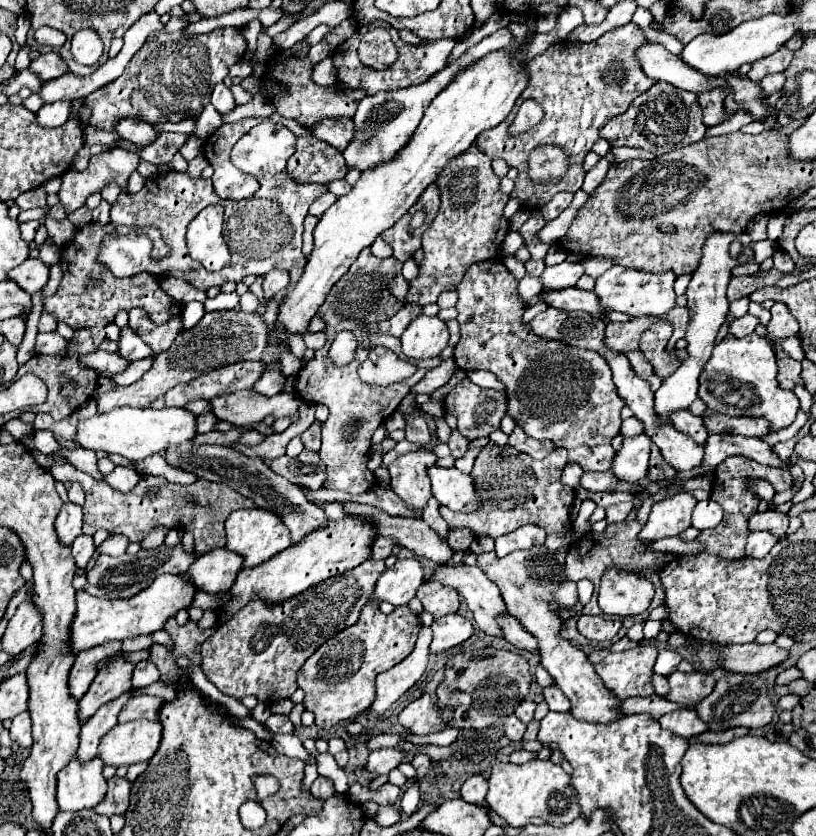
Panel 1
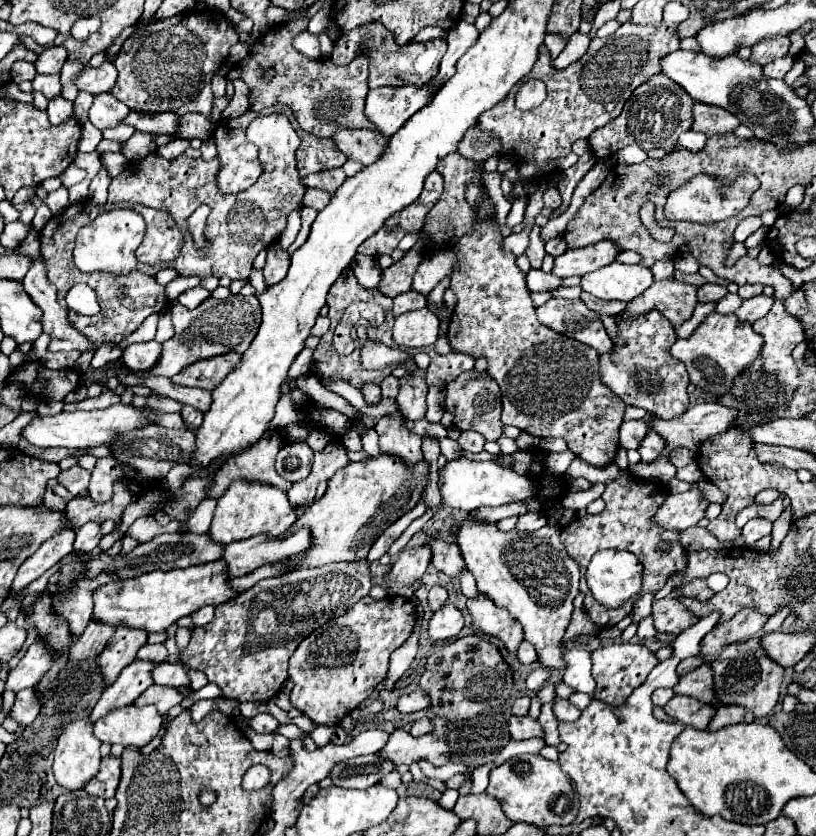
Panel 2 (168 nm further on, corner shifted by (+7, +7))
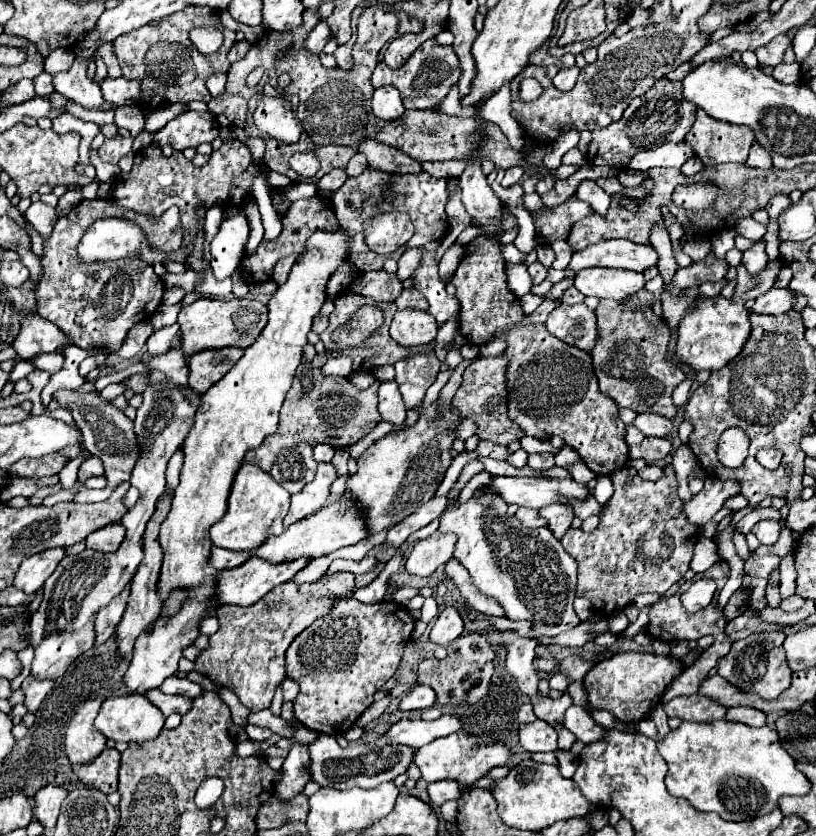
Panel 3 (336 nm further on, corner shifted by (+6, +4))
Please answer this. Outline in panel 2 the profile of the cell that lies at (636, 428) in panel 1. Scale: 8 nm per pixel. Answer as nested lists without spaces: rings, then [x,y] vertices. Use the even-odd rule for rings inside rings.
[[[636,420],[636,422],[624,422],[620,426],[620,446],[622,448],[638,448],[642,438],[646,436],[648,428],[642,420]]]

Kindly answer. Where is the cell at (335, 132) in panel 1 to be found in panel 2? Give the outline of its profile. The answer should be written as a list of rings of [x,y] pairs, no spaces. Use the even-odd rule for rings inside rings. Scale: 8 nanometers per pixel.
[[[342,128],[336,130],[330,140],[338,146],[340,152],[346,154],[350,160],[358,160],[360,164],[372,164],[384,150],[386,138],[380,138],[378,134],[370,130],[358,130],[358,128]]]

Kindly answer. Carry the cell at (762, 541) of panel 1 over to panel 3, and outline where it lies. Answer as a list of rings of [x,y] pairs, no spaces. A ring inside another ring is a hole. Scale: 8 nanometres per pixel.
[[[759,521],[759,525],[753,527],[753,533],[763,545],[775,545],[781,535],[781,525],[777,521]]]

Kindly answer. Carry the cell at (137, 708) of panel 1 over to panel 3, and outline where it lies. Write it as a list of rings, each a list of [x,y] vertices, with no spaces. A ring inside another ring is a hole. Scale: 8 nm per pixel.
[[[151,689],[151,691],[145,693],[145,697],[153,705],[157,705],[165,717],[169,717],[171,713],[185,715],[191,709],[191,699],[189,697],[183,697],[183,695],[165,695],[159,689]]]

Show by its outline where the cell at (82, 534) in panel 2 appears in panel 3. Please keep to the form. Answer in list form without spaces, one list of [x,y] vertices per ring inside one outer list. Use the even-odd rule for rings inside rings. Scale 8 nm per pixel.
[[[115,523],[115,525],[107,525],[103,529],[93,531],[91,537],[87,537],[85,541],[87,541],[89,549],[109,553],[109,551],[119,549],[123,539],[125,539],[125,527],[121,523]]]

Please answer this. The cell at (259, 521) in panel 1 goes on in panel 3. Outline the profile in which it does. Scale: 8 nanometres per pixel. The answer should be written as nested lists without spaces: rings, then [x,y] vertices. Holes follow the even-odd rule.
[[[243,463],[233,481],[233,489],[229,495],[229,509],[225,517],[211,527],[211,541],[215,547],[223,547],[229,551],[251,551],[267,541],[267,535],[283,533],[283,519],[289,511],[289,493],[265,471],[257,465]]]

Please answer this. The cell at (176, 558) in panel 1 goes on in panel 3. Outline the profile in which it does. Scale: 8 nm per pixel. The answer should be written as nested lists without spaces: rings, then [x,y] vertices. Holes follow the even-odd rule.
[[[221,547],[211,549],[211,565],[219,571],[235,569],[235,567],[243,565],[243,561],[247,561],[249,557],[251,557],[249,553],[235,553],[235,551],[227,551],[227,549],[221,549]]]

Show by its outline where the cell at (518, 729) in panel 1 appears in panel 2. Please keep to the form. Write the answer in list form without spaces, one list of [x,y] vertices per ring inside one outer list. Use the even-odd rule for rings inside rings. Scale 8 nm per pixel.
[[[510,716],[508,730],[514,740],[526,740],[534,736],[542,736],[542,728],[538,720],[532,720],[530,716]]]

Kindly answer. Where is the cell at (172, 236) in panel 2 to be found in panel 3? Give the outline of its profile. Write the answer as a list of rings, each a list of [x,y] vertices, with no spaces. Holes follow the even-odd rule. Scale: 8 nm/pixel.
[[[85,199],[73,207],[67,217],[57,221],[51,237],[45,241],[43,277],[37,289],[39,317],[55,323],[81,349],[107,347],[117,351],[135,323],[153,317],[155,309],[161,305],[165,285],[161,277],[155,275],[153,267],[139,257],[127,257],[127,261],[99,261],[99,265],[83,265],[83,261],[75,257],[75,245],[79,245],[79,237],[83,237],[87,225],[93,225],[103,217],[127,217],[129,221],[138,224],[145,232],[147,243],[157,249],[179,249],[183,231],[177,207],[171,207],[160,218],[151,218],[119,207],[113,201]],[[103,283],[107,283],[107,287],[103,287]]]

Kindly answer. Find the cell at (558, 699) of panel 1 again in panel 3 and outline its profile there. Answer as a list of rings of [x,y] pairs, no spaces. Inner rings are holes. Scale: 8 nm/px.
[[[571,705],[565,713],[565,727],[583,743],[589,743],[589,741],[599,741],[603,737],[603,733],[607,733],[605,727],[597,725],[591,715],[583,709],[583,707],[577,707],[577,705]]]

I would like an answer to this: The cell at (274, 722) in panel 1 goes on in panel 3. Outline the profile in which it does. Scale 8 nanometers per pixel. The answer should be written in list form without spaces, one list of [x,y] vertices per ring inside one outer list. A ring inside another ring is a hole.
[[[247,725],[245,727],[245,731],[247,731],[247,735],[249,735],[249,739],[251,741],[267,741],[273,733],[269,731],[269,729],[263,729],[263,727],[255,727],[255,725]]]

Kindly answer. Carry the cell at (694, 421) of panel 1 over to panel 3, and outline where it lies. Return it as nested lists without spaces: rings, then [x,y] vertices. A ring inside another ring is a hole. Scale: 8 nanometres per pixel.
[[[599,301],[595,315],[599,337],[591,349],[591,357],[599,379],[599,391],[611,397],[619,407],[671,419],[675,415],[671,393],[685,379],[685,373],[665,359],[671,337],[665,319],[657,317],[651,307],[629,309],[625,301]]]

